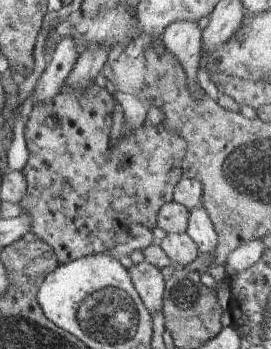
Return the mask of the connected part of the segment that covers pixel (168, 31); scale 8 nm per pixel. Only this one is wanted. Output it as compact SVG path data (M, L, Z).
M173 22L163 32L162 39L165 48L175 56L175 60L187 72L189 88L201 100L204 90L198 82L197 70L201 62L202 28L197 22Z

